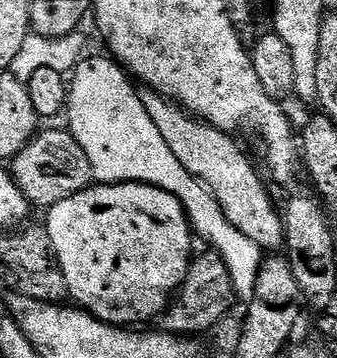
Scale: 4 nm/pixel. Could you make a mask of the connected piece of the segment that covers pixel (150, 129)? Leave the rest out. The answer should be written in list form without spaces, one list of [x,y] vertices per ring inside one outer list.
[[[102,56],[85,58],[76,67],[75,74],[70,74],[69,96],[65,110],[65,117],[71,120],[69,132],[75,136],[77,143],[81,143],[81,151],[85,151],[85,155],[89,155],[94,180],[104,185],[118,185],[120,181],[140,181],[142,185],[156,185],[158,189],[164,189],[173,194],[183,204],[192,230],[198,236],[200,233],[211,244],[208,246],[211,246],[225,259],[233,279],[236,298],[246,305],[253,297],[257,275],[260,274],[260,265],[265,256],[264,250],[259,244],[254,243],[253,239],[243,235],[226,218],[225,211],[221,209],[217,199],[211,194],[211,190],[181,165],[177,155],[173,155],[173,151],[169,151],[165,139],[161,139],[161,131],[157,131],[157,123],[153,123],[153,119],[149,119],[149,111],[145,111],[139,98],[139,89],[133,84],[127,70],[110,56]]]

